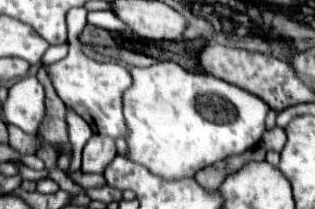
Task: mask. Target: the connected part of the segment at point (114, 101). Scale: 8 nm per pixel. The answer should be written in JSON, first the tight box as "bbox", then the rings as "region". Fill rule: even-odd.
{"bbox":[44,43,130,173],"region":[[[72,43],[68,55],[54,63],[44,65],[46,73],[50,75],[50,81],[58,93],[58,97],[72,107],[90,127],[92,127],[92,139],[86,143],[82,153],[82,171],[84,173],[104,173],[104,169],[112,163],[116,155],[114,139],[126,135],[126,125],[122,119],[122,91],[130,87],[130,73],[128,69],[112,61],[112,65],[102,65],[82,53],[78,45]]]}

